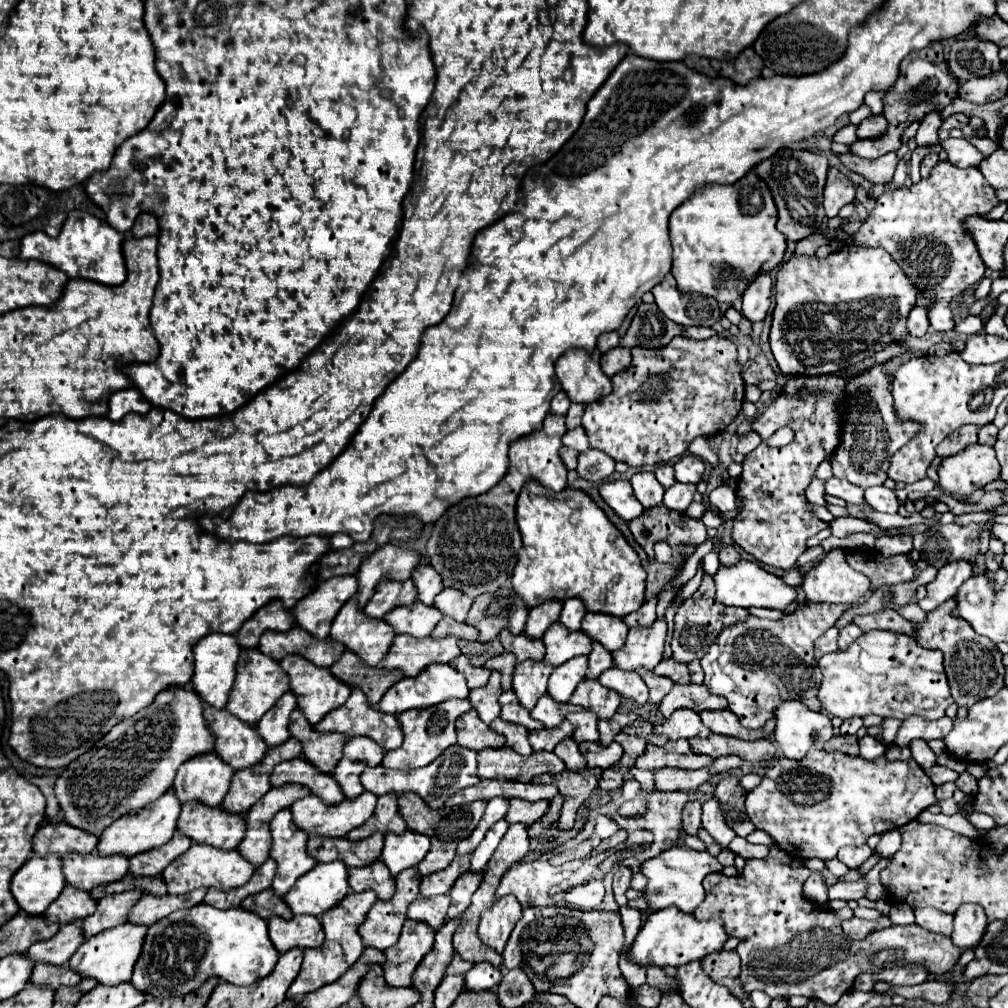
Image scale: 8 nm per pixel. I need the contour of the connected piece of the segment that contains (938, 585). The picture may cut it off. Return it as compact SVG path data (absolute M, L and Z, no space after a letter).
M956 560L952 564L946 564L944 568L938 570L938 576L926 586L928 594L922 598L918 604L922 610L930 612L938 608L944 600L956 596L958 588L972 576L972 564L966 560Z

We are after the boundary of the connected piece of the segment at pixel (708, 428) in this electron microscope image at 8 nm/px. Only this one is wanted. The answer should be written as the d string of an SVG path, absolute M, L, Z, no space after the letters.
M716 334L708 340L676 336L662 350L634 348L632 366L628 368L628 372L620 372L612 378L612 392L604 400L596 400L586 406L582 426L586 430L590 446L610 454L616 462L626 462L632 468L656 466L684 456L690 442L698 436L710 440L722 434L738 416L742 402L744 378L734 340L722 334Z

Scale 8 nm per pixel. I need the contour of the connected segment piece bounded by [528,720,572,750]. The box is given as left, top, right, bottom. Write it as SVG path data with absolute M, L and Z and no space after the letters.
M564 720L564 724L560 724L560 728L544 728L544 730L536 730L530 732L528 740L532 744L534 750L554 750L554 746L572 736L572 724L568 724L568 720Z

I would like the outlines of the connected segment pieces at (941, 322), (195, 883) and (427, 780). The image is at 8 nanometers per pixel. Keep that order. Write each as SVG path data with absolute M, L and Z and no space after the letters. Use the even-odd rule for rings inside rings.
M940 160L930 178L908 188L884 192L876 208L868 214L862 228L848 238L858 246L882 246L908 278L920 288L920 294L936 294L930 308L930 326L938 332L954 330L950 302L984 278L986 266L964 228L966 218L990 212L1000 200L978 168L956 168L950 160ZM910 240L910 242L908 242ZM926 240L926 242L918 242Z
M192 844L184 856L178 856L172 864L168 864L162 876L168 884L168 894L188 894L200 886L230 890L246 884L254 872L256 868L240 856L238 848L232 852L220 852L220 848L208 848L208 844Z
M454 744L452 748L444 750L432 764L428 764L424 768L412 768L412 772L392 772L390 768L384 768L382 764L372 766L372 768L364 768L364 772L360 774L360 782L362 782L364 790L368 790L376 796L382 796L388 792L396 792L396 794L416 792L432 808L442 808L448 796L452 796L460 788L472 786L480 780L476 776L476 756L478 756L478 752L472 752L472 748L462 748L460 744Z

